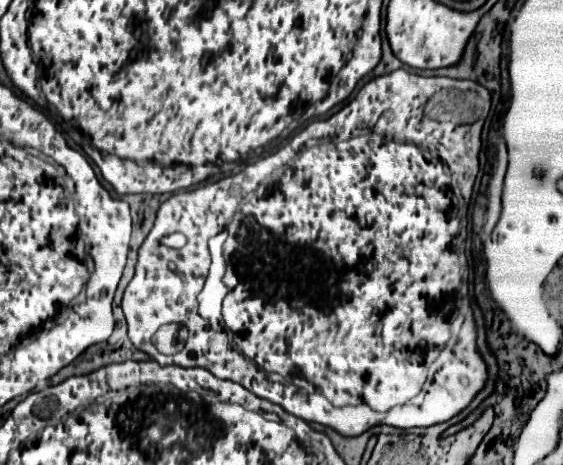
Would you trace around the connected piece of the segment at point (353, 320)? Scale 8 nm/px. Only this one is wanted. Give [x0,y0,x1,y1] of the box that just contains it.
[122,69,490,437]

